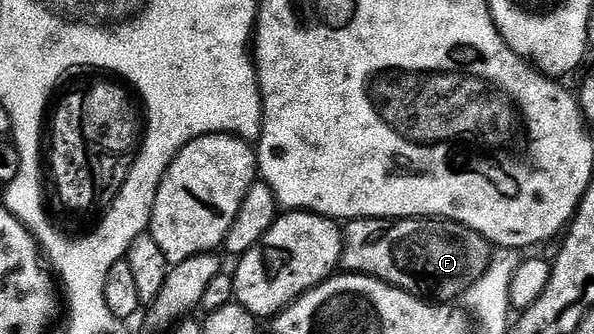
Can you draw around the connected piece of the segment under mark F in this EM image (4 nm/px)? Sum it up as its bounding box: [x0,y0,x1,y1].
[342,218,492,300]

